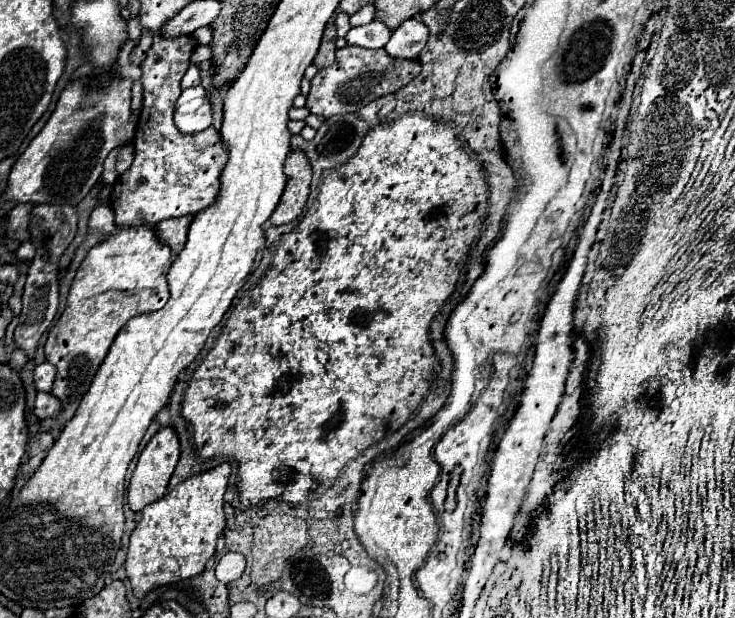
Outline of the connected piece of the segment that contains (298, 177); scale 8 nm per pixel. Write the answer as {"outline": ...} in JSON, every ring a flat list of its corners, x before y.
{"outline":[[291,151,283,171,287,175,287,187,279,201,279,209,275,209,275,213,269,217,271,225,291,223,303,211,309,195,311,165,303,151]]}

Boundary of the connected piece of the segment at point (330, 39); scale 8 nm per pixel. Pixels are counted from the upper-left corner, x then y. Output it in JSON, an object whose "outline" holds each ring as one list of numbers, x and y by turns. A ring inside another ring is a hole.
{"outline":[[329,23,329,25,325,27,325,33,323,33,323,39,321,39,319,53,317,53,315,61,313,61,319,69,329,67,329,65,335,61,335,39,337,39,335,23]]}

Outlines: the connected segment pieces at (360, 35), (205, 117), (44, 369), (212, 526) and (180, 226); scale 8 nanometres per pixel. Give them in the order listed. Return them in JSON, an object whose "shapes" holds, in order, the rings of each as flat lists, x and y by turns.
{"shapes":[[[373,19,367,25,361,27,351,27,349,33,345,35,349,45,357,45,357,47,365,47,365,49,381,49,387,45,391,31,377,19]],[[209,99,193,113,179,113,175,111,175,123,181,133,199,133,211,125,211,103]],[[41,363,41,365,37,365,35,367,35,387,39,389,39,391,45,391,45,393,49,393,51,391,51,387,53,387,53,381,55,381,55,373,57,373,57,369,51,365,51,363]],[[221,463,211,471,189,477,173,491,169,491,163,499,143,509,143,517,129,539,125,563,127,577,137,599,143,599,157,587,179,583,205,571,207,561,215,553,217,539,225,529,223,495,227,489,229,473,229,463]],[[179,217,179,219,165,219,165,221,157,223,155,225,157,239,161,243,169,245,173,255,177,255,187,241,187,231,189,231,191,221,193,221,193,217]]]}

